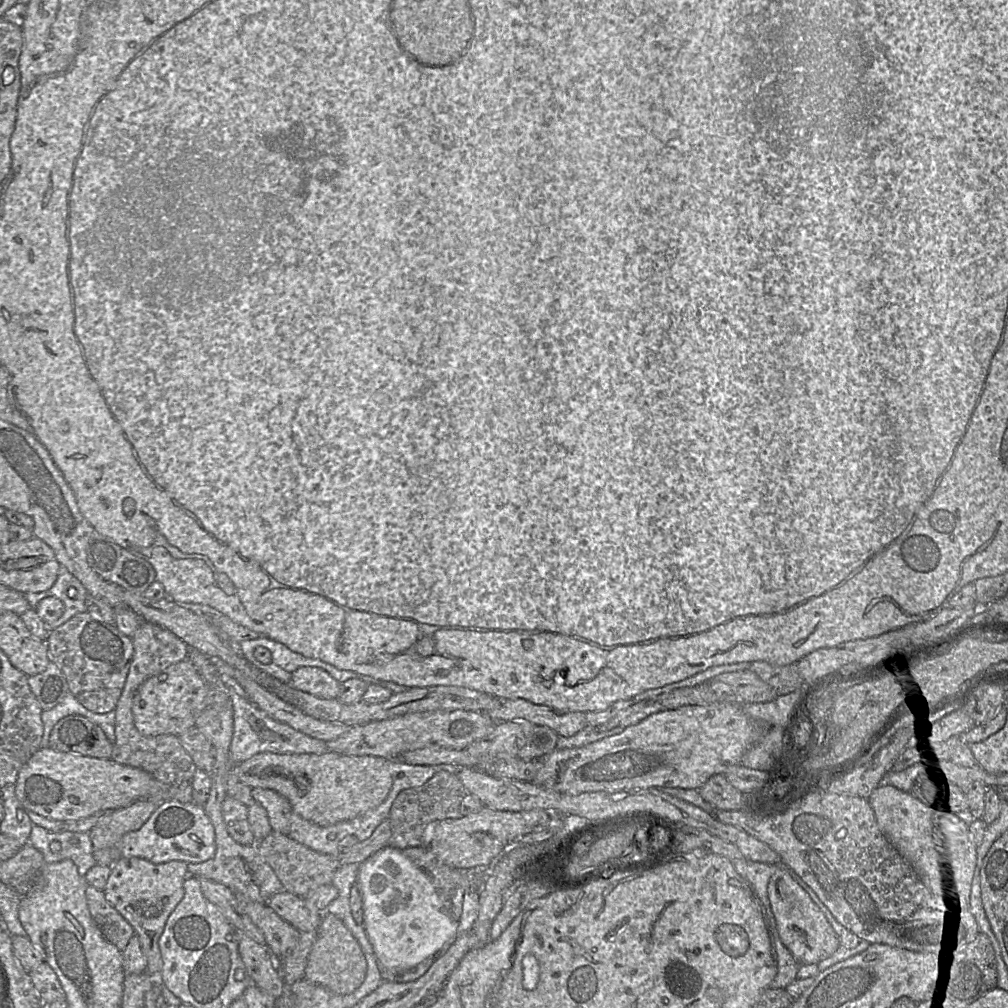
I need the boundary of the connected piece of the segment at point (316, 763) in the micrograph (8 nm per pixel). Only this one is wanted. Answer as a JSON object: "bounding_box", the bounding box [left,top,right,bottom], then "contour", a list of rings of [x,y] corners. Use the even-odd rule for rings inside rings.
{"bounding_box":[236,751,392,827],"contour":[[[332,751],[319,755],[263,752],[236,765],[237,775],[241,782],[251,788],[276,791],[289,801],[294,813],[321,827],[351,820],[376,808],[386,799],[392,788],[392,776],[388,770],[388,760],[376,756],[345,756]]]}

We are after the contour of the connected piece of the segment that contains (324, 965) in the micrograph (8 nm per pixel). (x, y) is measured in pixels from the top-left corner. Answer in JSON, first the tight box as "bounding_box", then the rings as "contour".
{"bounding_box":[304,912,366,994],"contour":[[[324,912],[308,956],[304,979],[336,994],[350,994],[361,985],[366,970],[365,956],[352,933],[336,915]]]}

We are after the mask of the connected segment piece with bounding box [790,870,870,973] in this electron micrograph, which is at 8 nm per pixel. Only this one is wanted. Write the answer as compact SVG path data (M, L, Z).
M790 870L790 875L792 879L808 893L812 901L823 912L839 939L839 947L837 950L828 958L817 963L819 973L840 961L863 952L869 947L869 942L859 938L834 919L832 914L828 912L822 902L815 896L816 894L811 887L809 887L794 871Z

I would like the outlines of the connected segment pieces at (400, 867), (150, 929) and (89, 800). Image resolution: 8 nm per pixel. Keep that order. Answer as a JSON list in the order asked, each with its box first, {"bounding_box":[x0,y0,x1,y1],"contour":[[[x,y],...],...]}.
[{"bounding_box":[357,846,458,969],"contour":[[[385,846],[359,864],[357,885],[362,893],[368,939],[378,963],[388,969],[410,969],[443,952],[458,935],[458,921],[453,912],[442,906],[438,891],[428,874],[400,849]]]},{"bounding_box":[103,857,188,976],"contour":[[[130,857],[120,858],[111,866],[103,893],[106,900],[133,927],[147,960],[147,973],[151,976],[160,974],[162,960],[158,940],[169,915],[183,899],[183,883],[188,875],[188,864],[182,861],[154,864],[142,858]]]},{"bounding_box":[14,748,169,821],"contour":[[[40,748],[20,769],[14,784],[16,796],[26,811],[56,821],[78,820],[101,811],[125,808],[147,800],[160,805],[169,798],[169,785],[144,770],[110,759]]]}]

